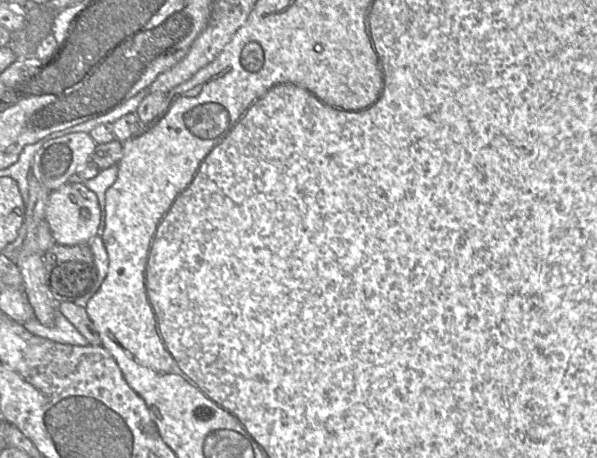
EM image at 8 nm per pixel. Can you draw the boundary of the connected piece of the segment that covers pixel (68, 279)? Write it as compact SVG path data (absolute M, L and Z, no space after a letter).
M55 243L43 260L46 286L56 303L74 302L92 290L97 269L88 243Z

